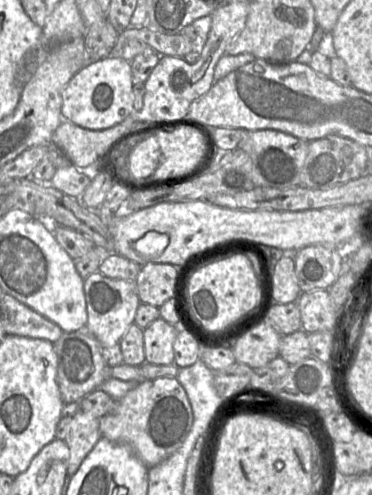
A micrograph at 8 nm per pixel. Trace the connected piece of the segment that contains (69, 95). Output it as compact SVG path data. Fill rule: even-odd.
M114 56L89 61L61 92L63 121L89 130L104 130L122 122L134 111L132 86L129 61Z

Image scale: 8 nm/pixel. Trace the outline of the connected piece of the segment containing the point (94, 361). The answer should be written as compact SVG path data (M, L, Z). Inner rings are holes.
M86 330L63 332L53 343L57 355L57 383L64 404L79 402L110 377L110 367L102 357L100 342Z

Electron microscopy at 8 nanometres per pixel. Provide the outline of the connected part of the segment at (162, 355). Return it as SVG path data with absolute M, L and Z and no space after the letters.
M160 317L144 328L143 340L146 363L173 364L173 343L177 333L178 327L176 325L171 325Z

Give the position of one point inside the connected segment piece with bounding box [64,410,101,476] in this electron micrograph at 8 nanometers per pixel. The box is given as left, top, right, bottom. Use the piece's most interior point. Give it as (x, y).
(84, 431)

